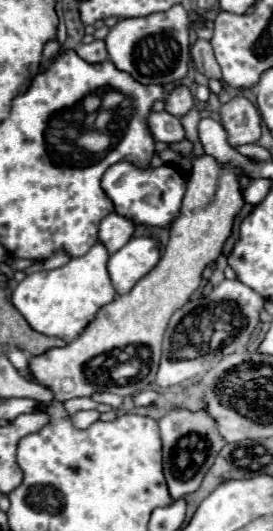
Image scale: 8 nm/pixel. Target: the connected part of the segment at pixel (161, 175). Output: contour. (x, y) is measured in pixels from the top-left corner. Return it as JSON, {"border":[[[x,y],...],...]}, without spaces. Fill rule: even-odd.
{"border":[[[124,159],[108,167],[100,185],[106,197],[112,201],[114,213],[130,219],[134,225],[166,229],[180,215],[180,205],[182,205],[182,197],[188,185],[188,177],[176,165],[170,165],[170,163],[164,163],[154,169],[154,167],[140,167]],[[120,177],[124,177],[122,183],[118,183]]]}

